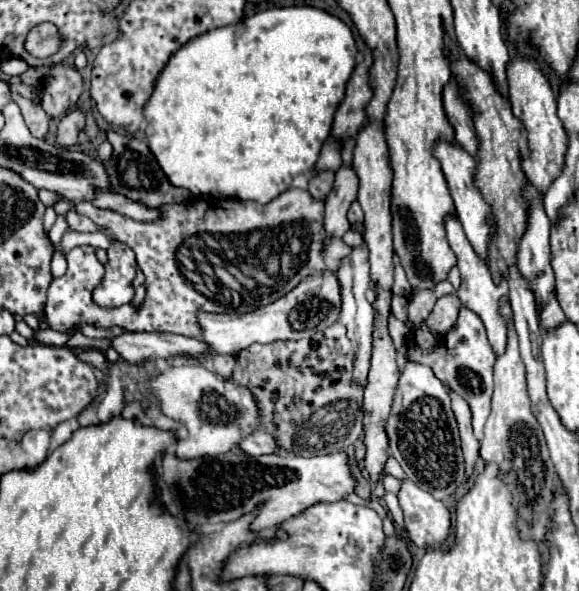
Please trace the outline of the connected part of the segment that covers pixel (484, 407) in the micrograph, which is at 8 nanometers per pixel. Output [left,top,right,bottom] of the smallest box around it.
[408,307,494,441]

